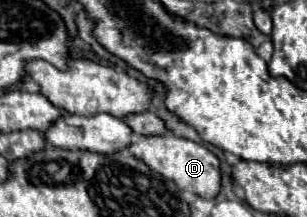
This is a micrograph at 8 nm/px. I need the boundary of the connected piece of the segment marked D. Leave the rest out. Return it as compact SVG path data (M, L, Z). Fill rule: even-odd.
M166 133L166 135L134 135L132 143L130 143L130 153L136 159L142 159L152 171L160 173L162 177L174 181L180 189L196 193L200 197L206 199L214 199L220 191L220 163L218 157L214 153L210 153L206 147L176 137L174 133Z

